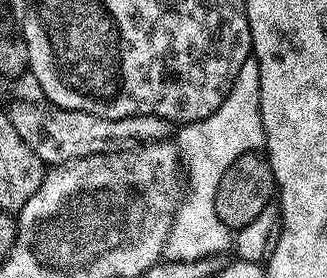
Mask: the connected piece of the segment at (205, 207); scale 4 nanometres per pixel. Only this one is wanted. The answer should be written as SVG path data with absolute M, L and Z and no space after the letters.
M251 59L240 67L240 75L232 83L224 103L199 121L187 121L177 130L176 144L178 146L178 156L182 158L184 170L184 181L188 188L185 190L182 202L178 204L178 210L172 223L172 231L166 240L166 251L164 254L167 261L199 261L205 257L217 258L218 253L228 250L232 245L232 230L225 225L216 215L216 187L220 187L220 179L224 179L224 171L240 159L240 155L245 153L256 153L265 150L266 136L264 135L264 123L260 115L260 67L258 62Z

